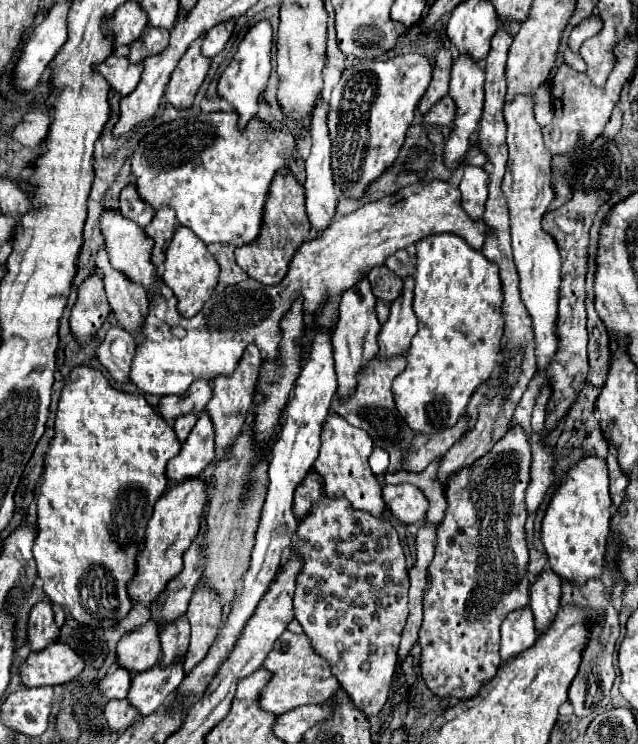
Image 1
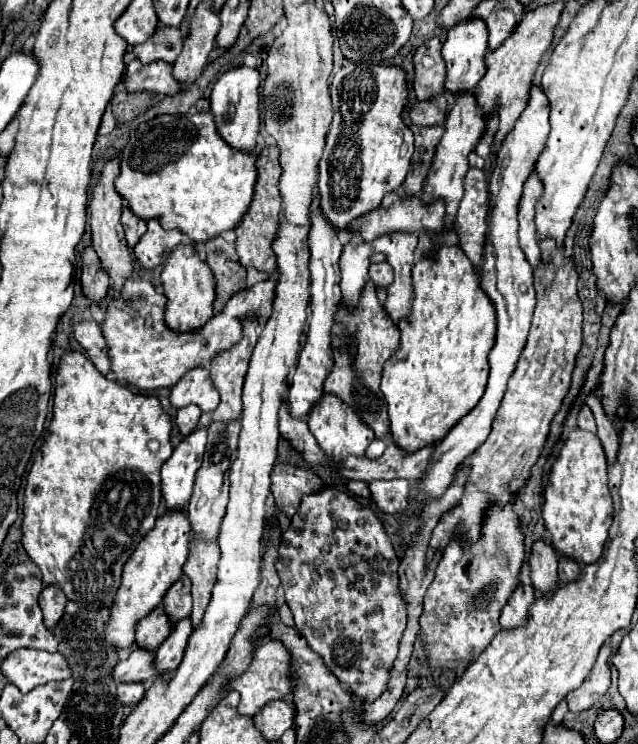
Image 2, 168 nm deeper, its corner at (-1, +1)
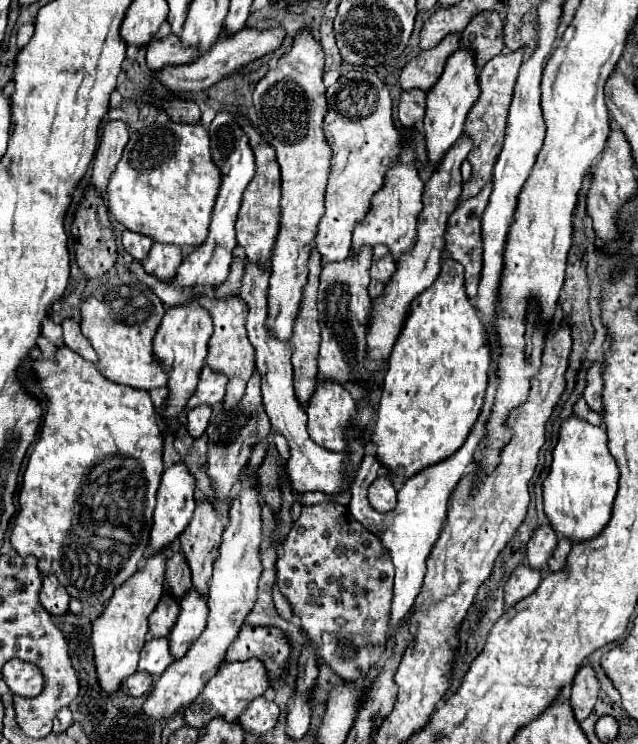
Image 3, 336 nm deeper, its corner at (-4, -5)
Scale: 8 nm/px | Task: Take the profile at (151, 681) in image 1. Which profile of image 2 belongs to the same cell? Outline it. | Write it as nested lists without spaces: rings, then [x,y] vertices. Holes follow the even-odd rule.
[[[184,617],[180,621],[176,621],[172,635],[168,635],[168,639],[156,649],[156,667],[158,673],[164,671],[174,671],[180,665],[180,659],[184,655],[184,647],[188,643],[188,637],[192,633],[192,619]]]

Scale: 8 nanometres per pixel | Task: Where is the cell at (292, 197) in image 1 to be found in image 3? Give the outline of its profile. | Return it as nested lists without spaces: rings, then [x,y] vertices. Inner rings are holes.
[[[237,117],[237,121],[251,141],[251,149],[255,153],[255,163],[257,163],[257,173],[243,193],[243,205],[239,209],[239,217],[237,217],[237,225],[235,225],[237,243],[245,249],[247,261],[265,265],[271,257],[271,249],[273,249],[273,243],[277,237],[277,229],[279,229],[279,199],[281,199],[279,165],[277,165],[275,149],[271,149],[271,145],[261,139],[261,135],[251,127],[251,123],[245,117]]]

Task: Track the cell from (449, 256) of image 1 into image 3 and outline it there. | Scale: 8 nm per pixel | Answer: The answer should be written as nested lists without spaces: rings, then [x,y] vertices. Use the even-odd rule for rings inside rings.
[[[445,257],[437,281],[411,303],[405,325],[389,357],[377,405],[377,425],[371,435],[371,441],[377,445],[377,459],[395,475],[411,477],[421,469],[451,457],[463,445],[481,413],[489,369],[489,335],[477,309],[471,305],[471,299],[463,293],[463,265],[459,265],[459,261],[447,261]]]

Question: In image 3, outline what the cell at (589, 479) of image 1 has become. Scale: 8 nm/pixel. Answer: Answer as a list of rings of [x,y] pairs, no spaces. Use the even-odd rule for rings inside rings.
[[[579,417],[563,421],[559,441],[553,451],[553,463],[543,481],[545,515],[551,527],[571,541],[591,541],[611,521],[613,501],[617,493],[619,471],[607,449],[607,435],[601,427],[593,427]]]

